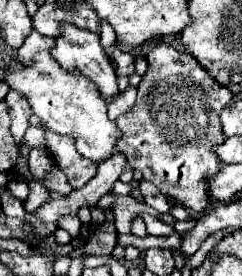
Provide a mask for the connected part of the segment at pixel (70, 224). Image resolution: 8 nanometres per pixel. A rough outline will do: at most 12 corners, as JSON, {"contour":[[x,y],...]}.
{"contour":[[62,215],[58,227],[70,231],[74,245],[84,245],[78,241],[80,219],[72,215]]}

